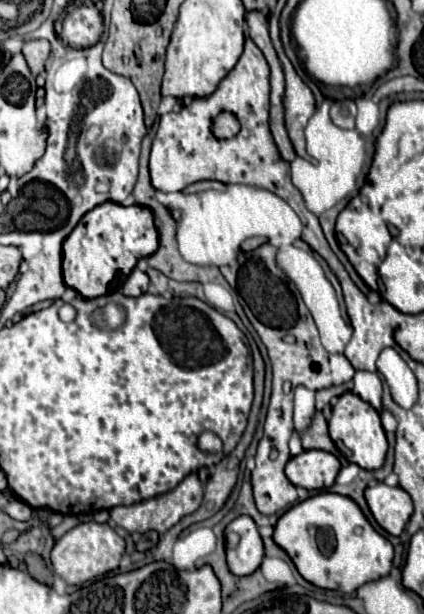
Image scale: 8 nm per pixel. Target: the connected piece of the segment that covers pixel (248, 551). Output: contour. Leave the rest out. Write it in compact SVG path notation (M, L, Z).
M239 515L227 525L225 535L237 539L227 545L227 563L233 575L251 575L263 561L263 541L255 521L249 515Z

